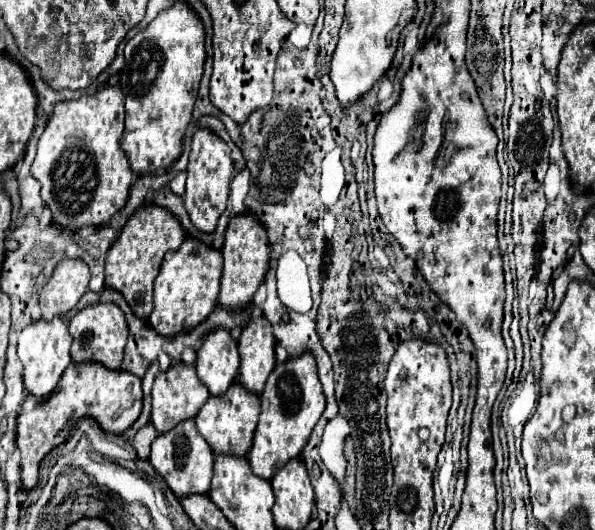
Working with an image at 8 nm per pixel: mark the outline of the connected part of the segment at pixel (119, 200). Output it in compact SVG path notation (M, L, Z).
M106 87L96 95L82 95L80 99L62 101L56 105L48 127L38 141L38 153L32 163L32 177L40 181L40 197L52 211L52 223L80 231L82 227L102 227L124 207L132 185L132 171L128 159L120 149L120 137L124 131L124 95L120 87Z

